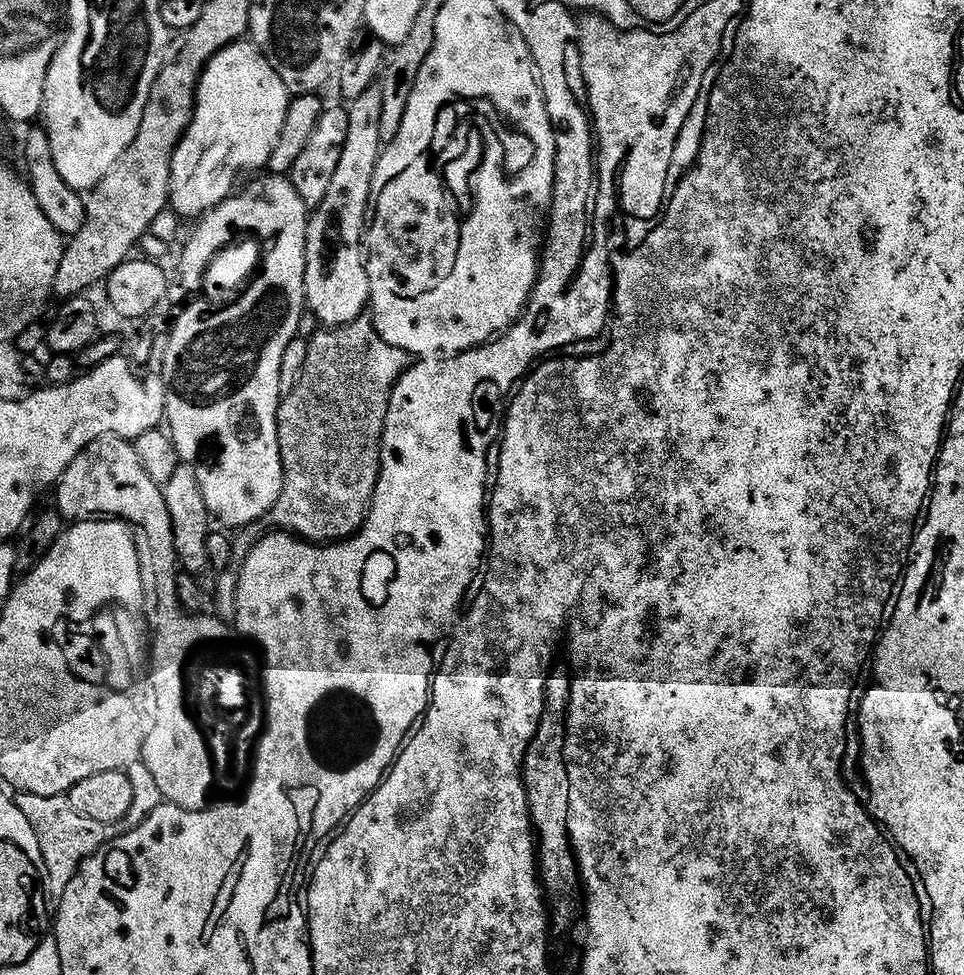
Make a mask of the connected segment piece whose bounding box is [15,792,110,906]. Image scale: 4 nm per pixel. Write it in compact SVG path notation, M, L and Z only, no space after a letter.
M21 792L15 797L16 805L28 816L28 821L33 824L38 834L38 842L44 859L46 878L46 898L49 905L59 906L62 894L66 894L66 886L77 874L80 867L99 848L104 847L110 839L109 825L98 822L86 814L82 814L68 800L67 795L39 796L29 792Z

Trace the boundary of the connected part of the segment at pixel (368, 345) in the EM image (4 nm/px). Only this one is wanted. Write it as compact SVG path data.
M357 318L347 322L337 323L335 326L325 327L324 332L320 332L308 344L308 353L304 356L304 365L300 368L300 377L296 380L296 385L292 389L287 389L286 395L280 401L278 410L278 442L280 443L280 453L284 463L284 489L278 498L278 502L268 513L267 523L272 523L271 527L276 530L291 529L293 533L305 538L310 542L339 542L346 540L350 536L355 536L364 519L368 517L368 508L372 504L372 495L376 489L376 483L380 477L380 447L384 437L384 427L386 426L386 414L390 406L392 391L400 375L410 367L409 353L402 351L398 346L387 344L380 331L376 329L375 323L368 318Z

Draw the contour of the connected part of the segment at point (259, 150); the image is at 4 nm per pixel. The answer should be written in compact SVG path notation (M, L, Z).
M237 42L229 48L222 51L211 60L204 68L204 73L200 79L200 84L196 88L196 109L192 115L190 126L185 130L184 136L180 139L180 144L176 148L176 153L172 159L172 177L170 178L170 208L176 211L180 216L196 216L203 217L205 214L217 208L223 200L227 200L233 195L234 189L237 187L236 175L244 172L247 168L264 168L276 155L276 147L280 141L280 135L284 129L284 123L288 120L288 106L290 103L290 89L284 80L280 77L277 65L265 53L261 52L255 44L251 42Z

